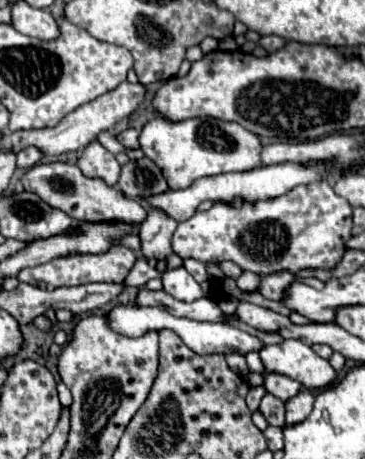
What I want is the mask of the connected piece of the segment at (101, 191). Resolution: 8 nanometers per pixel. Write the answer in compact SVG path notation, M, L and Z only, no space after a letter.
M48 163L48 165L34 165L22 175L22 185L26 191L36 193L42 201L46 201L50 207L56 207L70 215L76 221L126 221L140 225L142 219L146 219L146 209L134 201L122 195L120 191L108 187L102 183L102 179L88 179L82 175L82 171L72 163Z

